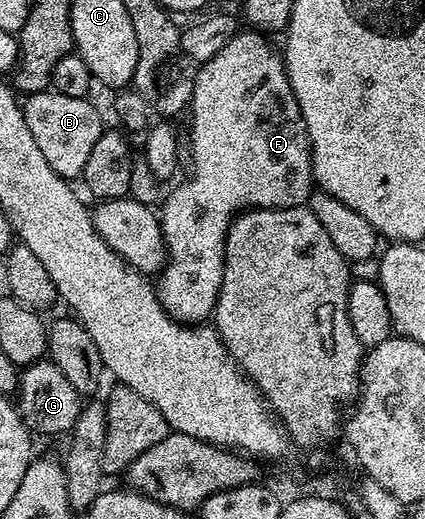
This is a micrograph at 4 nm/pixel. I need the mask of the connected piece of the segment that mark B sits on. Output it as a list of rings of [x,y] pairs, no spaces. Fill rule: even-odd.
[[[57,92],[31,94],[25,99],[22,115],[36,140],[40,152],[44,152],[44,160],[52,164],[60,177],[74,180],[79,177],[88,164],[88,155],[96,148],[96,140],[104,133],[102,118],[96,107],[90,103],[89,97],[73,98]]]

